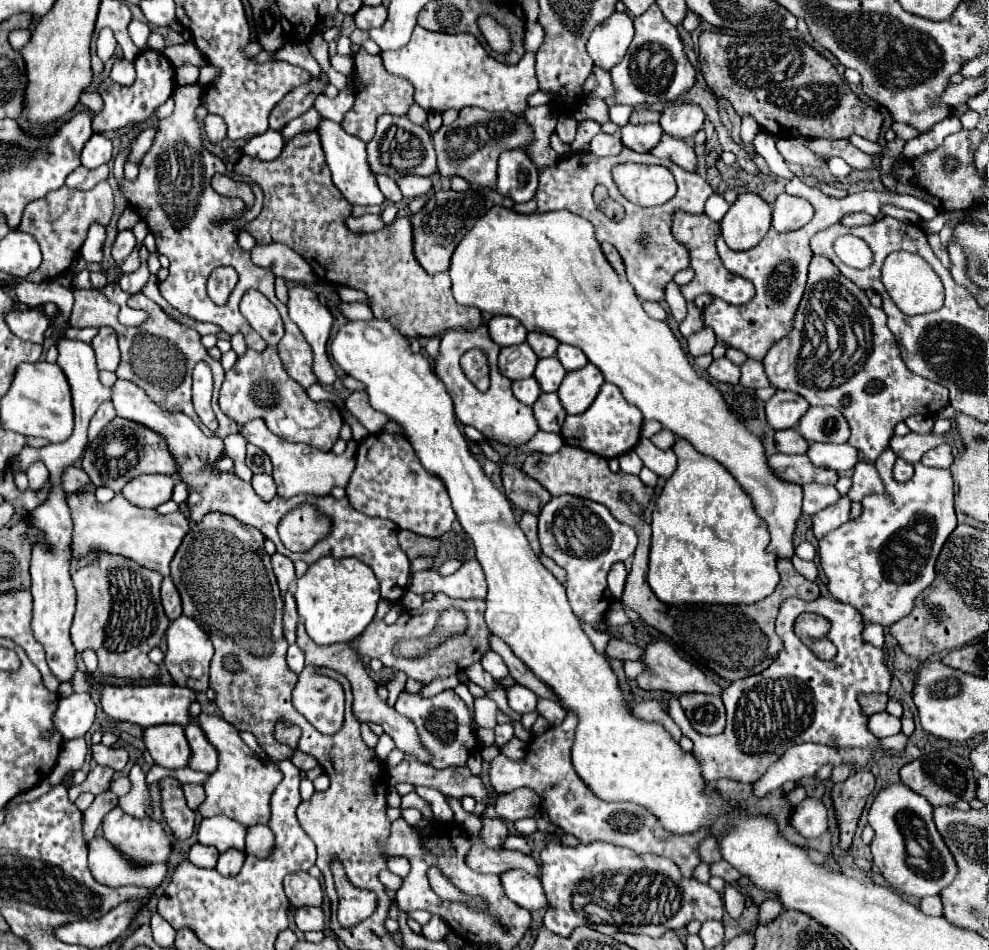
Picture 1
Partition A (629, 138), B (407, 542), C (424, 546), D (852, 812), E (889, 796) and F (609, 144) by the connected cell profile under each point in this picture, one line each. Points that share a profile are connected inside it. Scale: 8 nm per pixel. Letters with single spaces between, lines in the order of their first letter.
A
B C
D
E
F

